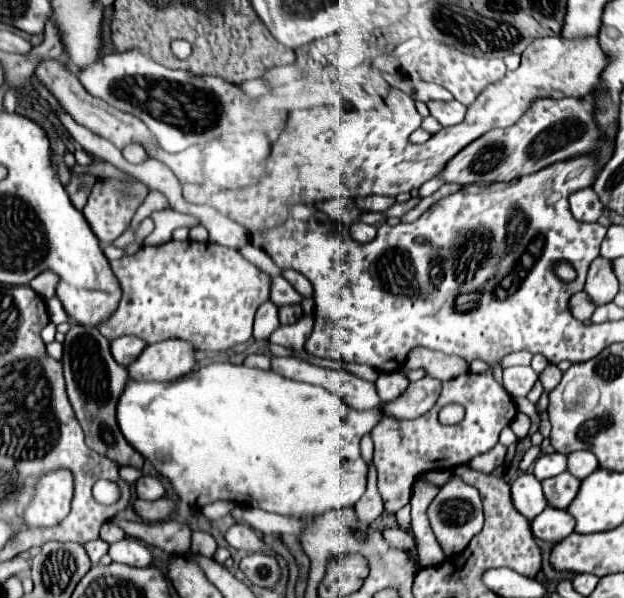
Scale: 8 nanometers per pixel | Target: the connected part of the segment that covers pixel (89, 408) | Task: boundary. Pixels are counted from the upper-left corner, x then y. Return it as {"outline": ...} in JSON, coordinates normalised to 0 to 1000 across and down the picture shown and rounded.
{"outline":[[[117,540],[114,554],[104,560],[101,574],[101,617],[104,617],[104,644],[107,661],[117,677],[120,697],[136,724],[136,741],[143,751],[155,754],[159,761],[184,771],[191,781],[216,781],[226,784],[232,768],[200,737],[200,731],[191,721],[188,701],[184,701],[184,681],[194,654],[204,644],[204,617],[184,607],[184,600],[175,590],[175,570],[155,554],[139,550],[123,540]]]}

